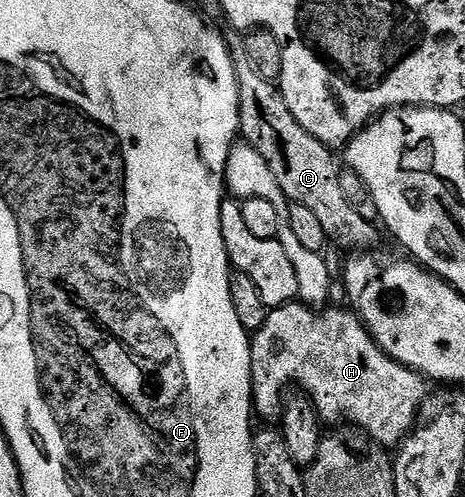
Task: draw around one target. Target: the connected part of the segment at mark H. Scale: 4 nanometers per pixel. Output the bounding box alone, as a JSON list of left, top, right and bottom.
[250,301,428,449]

